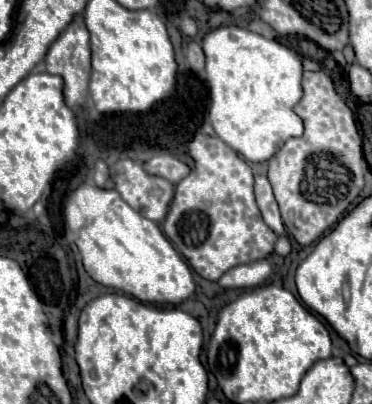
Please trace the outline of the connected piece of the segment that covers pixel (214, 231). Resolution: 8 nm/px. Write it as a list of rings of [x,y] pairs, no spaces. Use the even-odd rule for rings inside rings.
[[[196,133],[194,139],[188,143],[188,153],[194,159],[194,167],[190,169],[188,177],[198,177],[198,179],[182,179],[176,185],[172,205],[168,209],[166,219],[162,221],[162,231],[172,241],[176,251],[186,257],[186,261],[200,277],[210,281],[218,281],[232,267],[270,257],[278,235],[272,229],[268,229],[268,225],[260,215],[254,197],[254,177],[248,163],[214,135]]]

